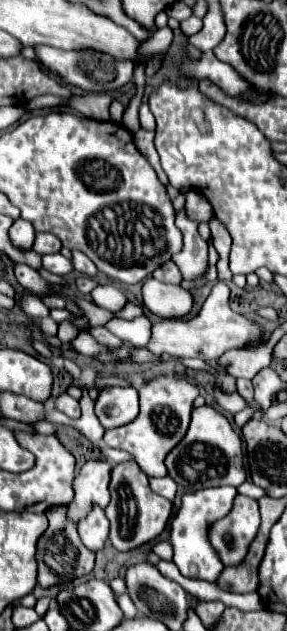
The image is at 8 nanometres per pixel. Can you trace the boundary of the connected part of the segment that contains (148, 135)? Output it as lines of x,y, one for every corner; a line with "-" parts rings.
140,129
136,135
134,135
134,143
140,153
150,161
150,165
154,167
154,171
158,173
158,179
168,185
168,179
166,179
166,173
162,171
160,167
160,161
158,161
158,153
156,147
154,147
154,131
148,131
148,129

